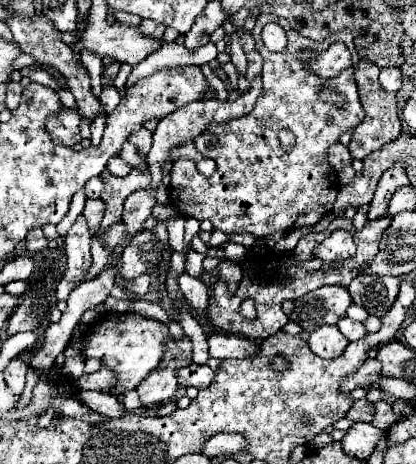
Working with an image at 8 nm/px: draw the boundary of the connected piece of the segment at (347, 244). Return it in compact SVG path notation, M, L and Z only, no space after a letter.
M339 231L339 235L329 235L321 247L315 247L313 255L321 257L323 261L343 261L355 255L355 243L353 235L347 231Z

